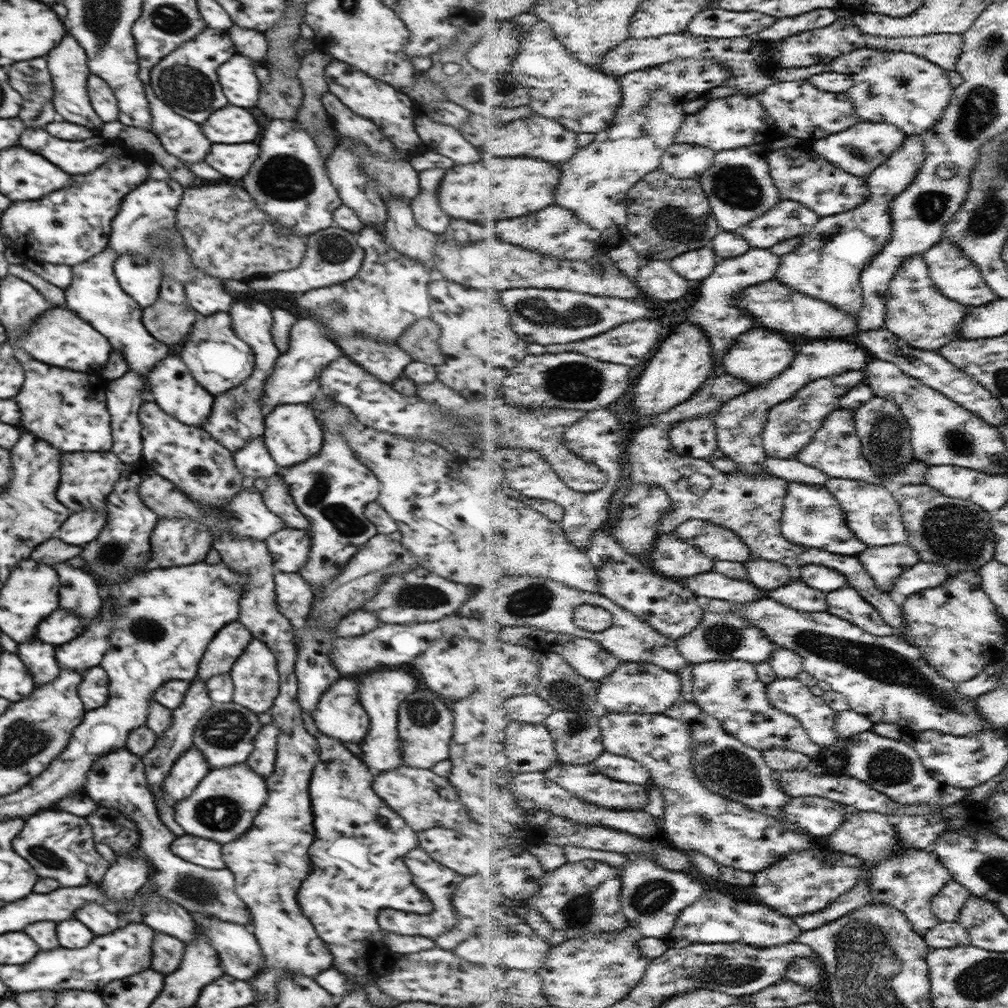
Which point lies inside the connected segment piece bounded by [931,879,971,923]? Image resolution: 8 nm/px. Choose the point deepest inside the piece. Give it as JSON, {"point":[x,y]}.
{"point":[947,906]}

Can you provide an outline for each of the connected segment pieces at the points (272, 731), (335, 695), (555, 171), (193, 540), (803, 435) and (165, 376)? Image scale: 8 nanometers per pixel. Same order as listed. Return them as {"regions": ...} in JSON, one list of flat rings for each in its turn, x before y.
{"regions":[[[273,720,266,726,260,727,256,740,254,740,254,750,247,758,248,766,264,778,273,774,275,767,275,754,277,751,277,736,281,733,279,724]],[[338,680,334,682,320,697,315,711,311,714,317,728,326,736,338,739,340,742,360,744,368,734,370,717,361,705,358,692,358,680]],[[488,158,474,164,454,166,442,178,438,200,440,208,456,220,470,220,488,226,488,220,520,218,544,210,556,202,556,190,562,170,546,160,536,158]],[[160,518,149,539,155,561,163,569,204,561,214,541,209,528,191,518]],[[856,370,856,372,846,372,842,376,836,376,836,378,816,380,816,384,808,384,808,388,804,388,804,392,798,392,791,400,777,405,769,415,768,428,764,432,764,443,769,456,786,460,796,458,803,448,812,444,818,430,827,422,826,418,832,412,836,412,838,408,843,408,840,406,842,398,854,386,862,384,866,380,866,374,868,374,866,370,864,372]],[[170,354,152,369,148,375,148,386,152,390,152,400,172,418,192,427,202,427,213,409,214,395,206,392,188,372,180,356]]]}

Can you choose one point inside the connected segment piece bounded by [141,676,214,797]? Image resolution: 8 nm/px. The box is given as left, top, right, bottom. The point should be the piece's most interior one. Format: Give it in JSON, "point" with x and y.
{"point":[178,738]}

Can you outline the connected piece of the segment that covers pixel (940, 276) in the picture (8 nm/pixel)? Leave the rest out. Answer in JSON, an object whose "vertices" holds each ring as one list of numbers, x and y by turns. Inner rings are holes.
{"vertices":[[942,238,926,254,925,259,929,264,929,273,931,279,940,288,944,296,960,304,971,307,979,307,986,303,992,303,998,296,992,292,990,285,984,280,983,273,980,272,978,265,967,256,966,252,958,244,952,244,950,240]]}

